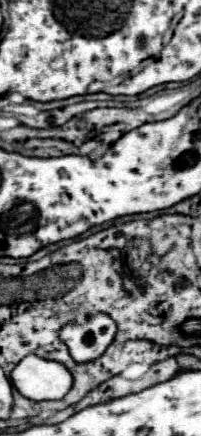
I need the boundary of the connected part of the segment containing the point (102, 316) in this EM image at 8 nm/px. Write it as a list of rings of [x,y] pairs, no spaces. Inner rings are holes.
[[[96,313],[88,317],[86,323],[68,323],[58,331],[58,337],[70,349],[74,361],[94,361],[98,359],[106,347],[112,343],[116,335],[116,323],[106,313]]]

